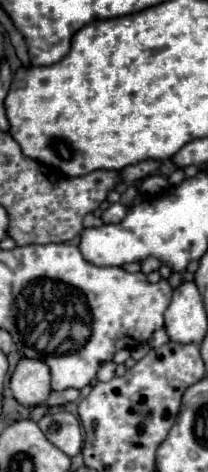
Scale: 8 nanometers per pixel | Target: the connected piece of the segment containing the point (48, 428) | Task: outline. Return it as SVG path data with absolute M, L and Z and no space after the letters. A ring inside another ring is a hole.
M58 410L58 412L50 412L50 414L42 416L38 420L38 426L44 432L44 436L56 448L60 448L64 454L76 456L80 452L80 448L82 448L82 428L80 428L78 416L74 416L66 410Z

